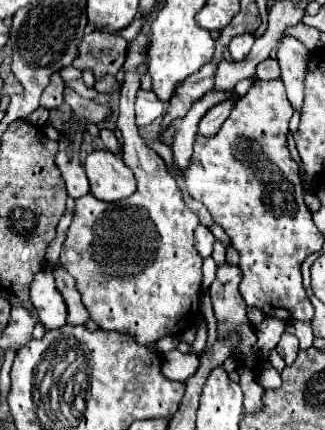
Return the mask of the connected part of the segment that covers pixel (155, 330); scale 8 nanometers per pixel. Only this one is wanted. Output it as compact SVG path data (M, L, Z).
M141 32L127 50L127 60L123 64L125 80L121 84L121 104L117 128L123 136L123 162L131 166L137 178L137 192L123 202L101 202L95 196L87 194L75 200L75 216L71 228L67 232L67 240L61 252L61 266L77 280L77 288L81 292L83 304L87 306L91 320L103 328L113 332L129 334L137 344L147 346L157 342L163 336L177 336L185 328L191 328L199 316L199 294L201 294L201 256L193 246L193 230L199 226L199 218L191 212L177 188L175 178L169 174L161 156L145 144L145 140L137 132L135 124L135 94L141 88L139 82L139 66L147 60L149 38Z

